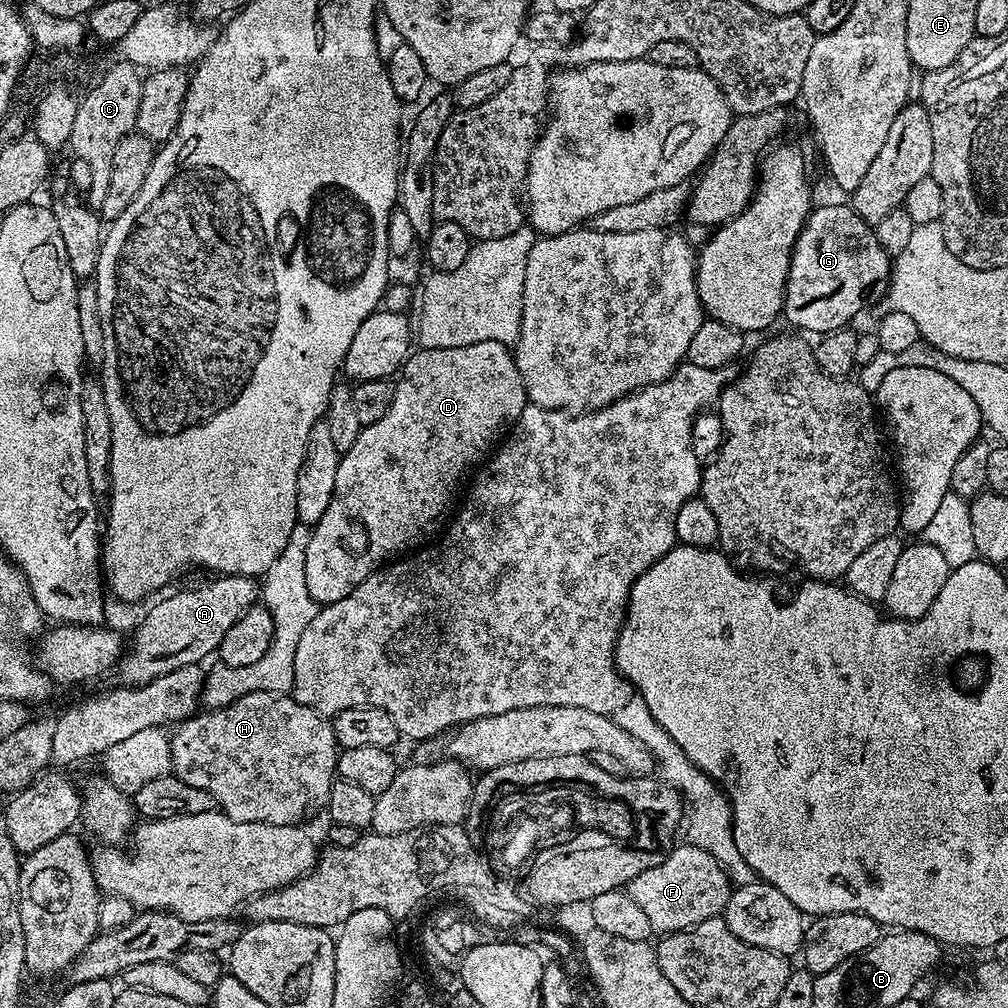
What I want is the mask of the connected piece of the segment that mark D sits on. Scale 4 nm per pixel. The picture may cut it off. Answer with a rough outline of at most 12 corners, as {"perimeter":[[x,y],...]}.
{"perimeter":[[498,342],[420,348],[308,537],[317,605],[427,545],[526,403]]}

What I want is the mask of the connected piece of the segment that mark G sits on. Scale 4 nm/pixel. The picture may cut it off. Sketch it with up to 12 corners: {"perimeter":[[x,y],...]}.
{"perimeter":[[847,203],[813,207],[783,319],[849,327],[890,257]]}

